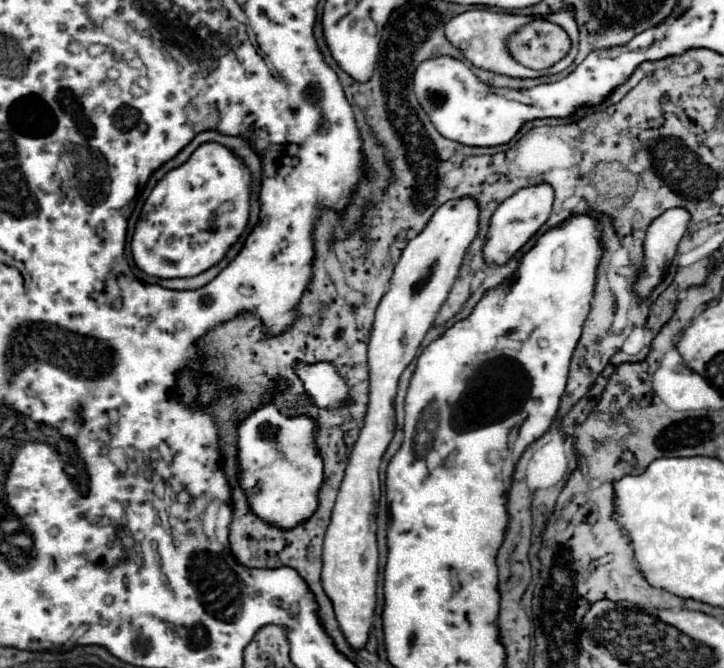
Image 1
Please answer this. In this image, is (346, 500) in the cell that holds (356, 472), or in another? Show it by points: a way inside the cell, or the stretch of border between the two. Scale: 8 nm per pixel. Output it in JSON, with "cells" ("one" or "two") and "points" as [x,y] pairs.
{"cells":"one","points":[[350,486]]}

